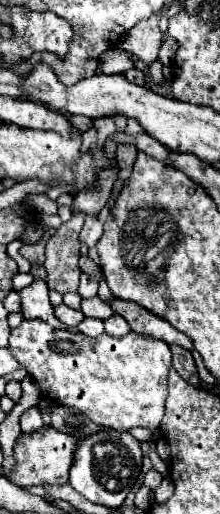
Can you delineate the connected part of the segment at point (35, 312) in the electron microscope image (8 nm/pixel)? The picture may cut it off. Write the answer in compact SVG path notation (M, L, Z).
M35 279L29 287L21 289L19 291L21 303L23 303L21 313L25 319L43 319L51 327L61 327L61 323L53 315L53 307L49 303L47 293L49 293L49 289L45 287L43 279Z

